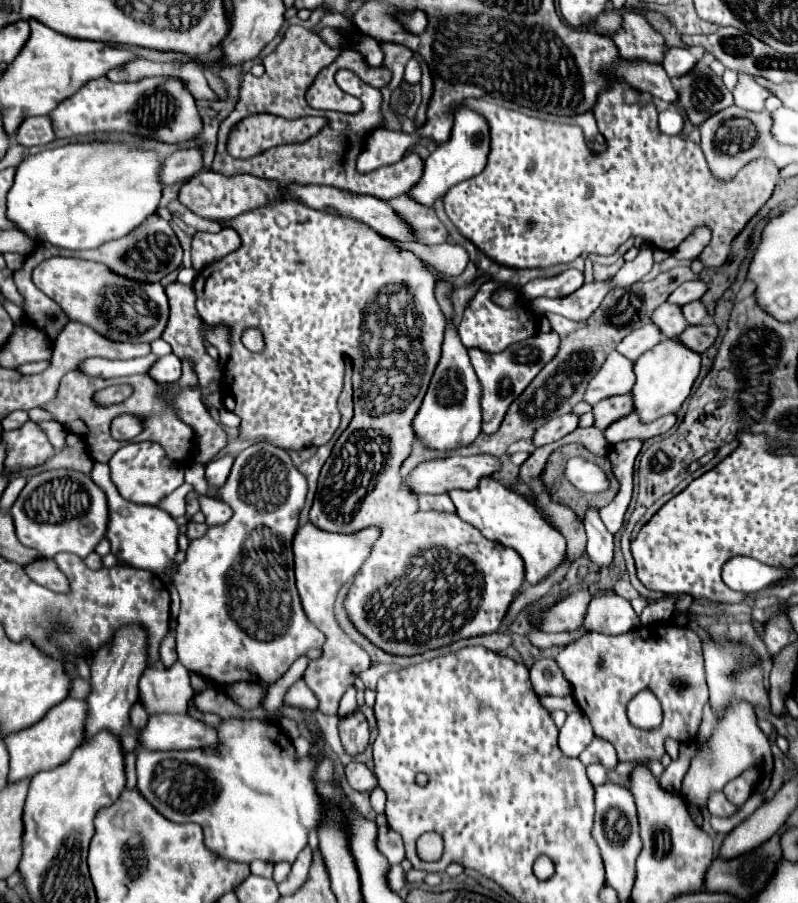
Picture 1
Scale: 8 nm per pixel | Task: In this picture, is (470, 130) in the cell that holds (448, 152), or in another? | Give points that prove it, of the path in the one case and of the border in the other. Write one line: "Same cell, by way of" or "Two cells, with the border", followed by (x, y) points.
Same cell, by way of (459, 128)

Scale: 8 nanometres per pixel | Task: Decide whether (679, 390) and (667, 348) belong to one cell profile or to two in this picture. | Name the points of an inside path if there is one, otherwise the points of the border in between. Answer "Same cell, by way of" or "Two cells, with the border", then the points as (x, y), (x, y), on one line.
Same cell, by way of (672, 368)

